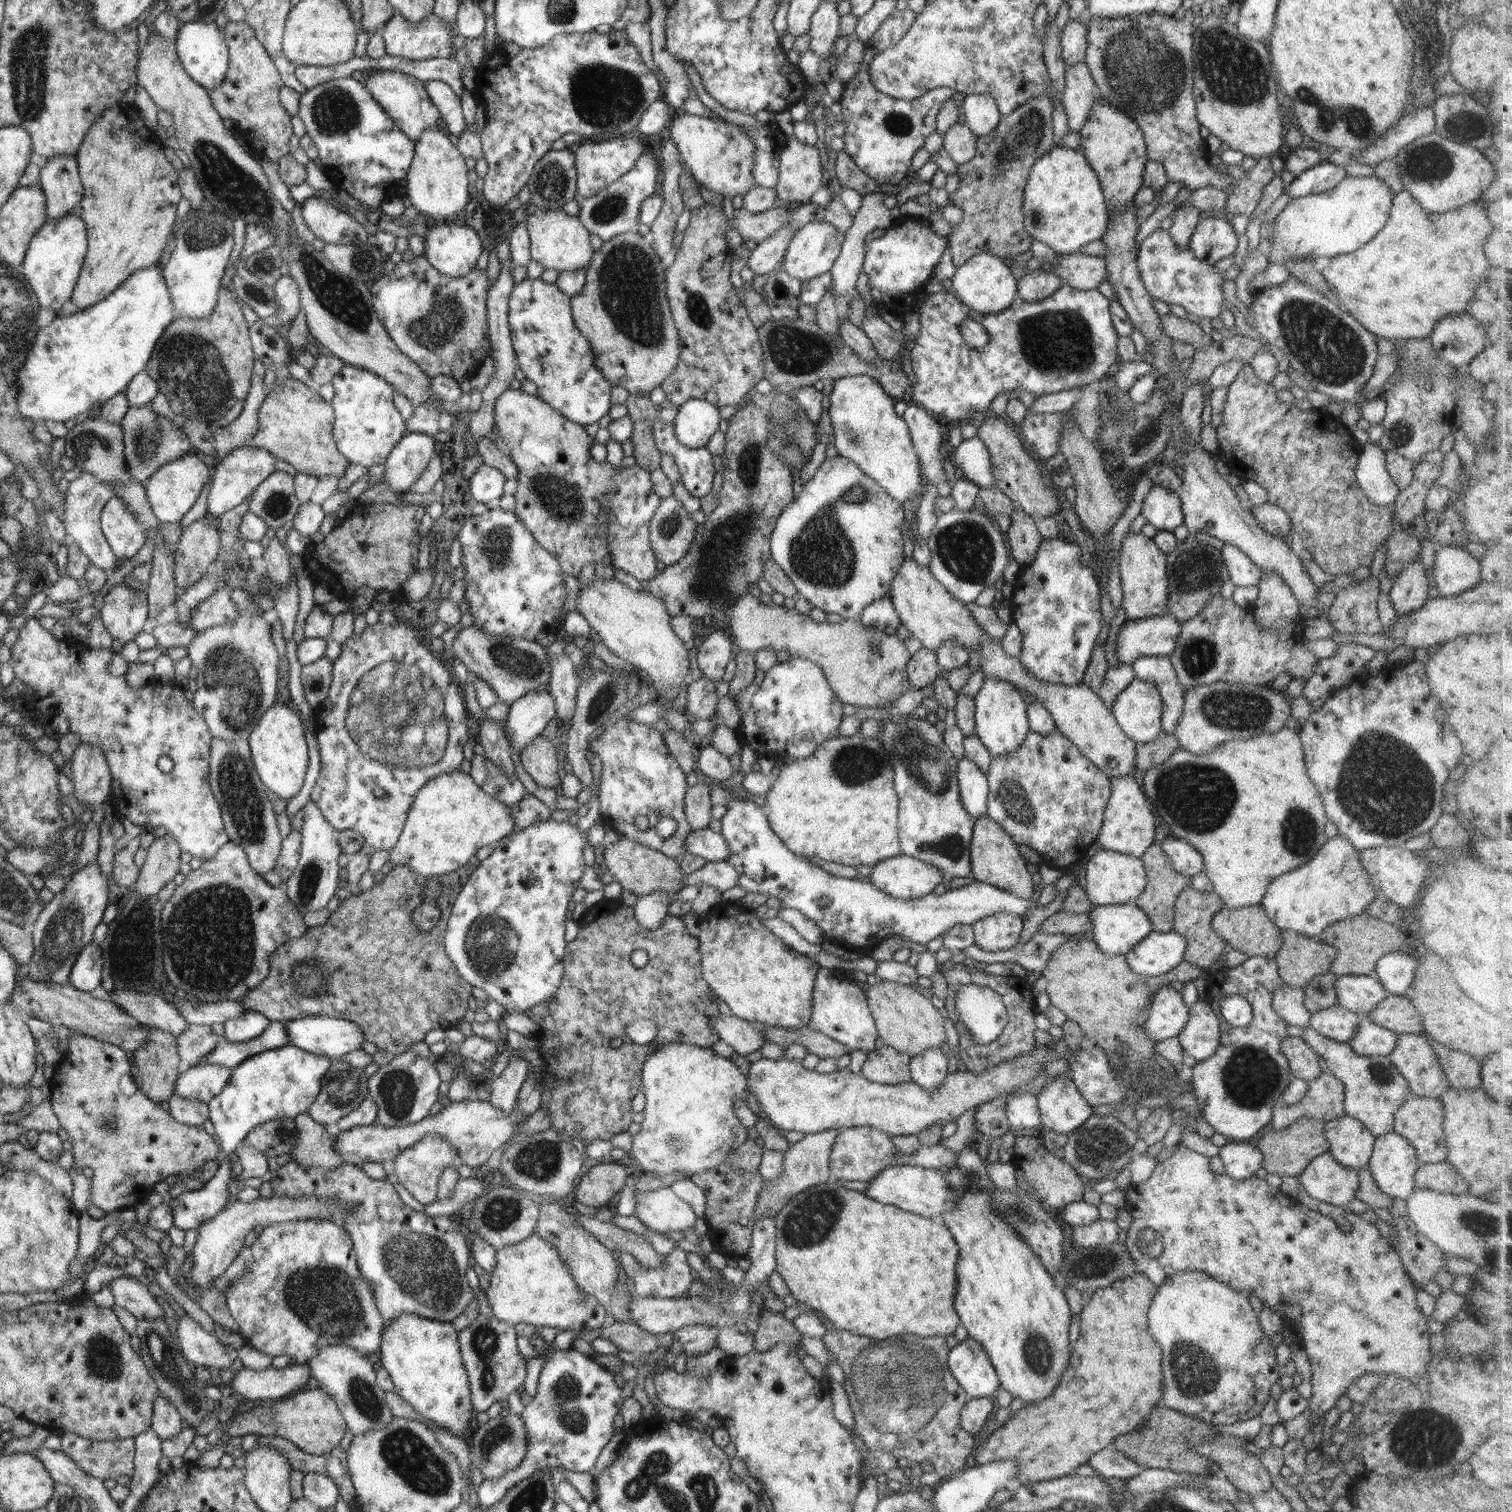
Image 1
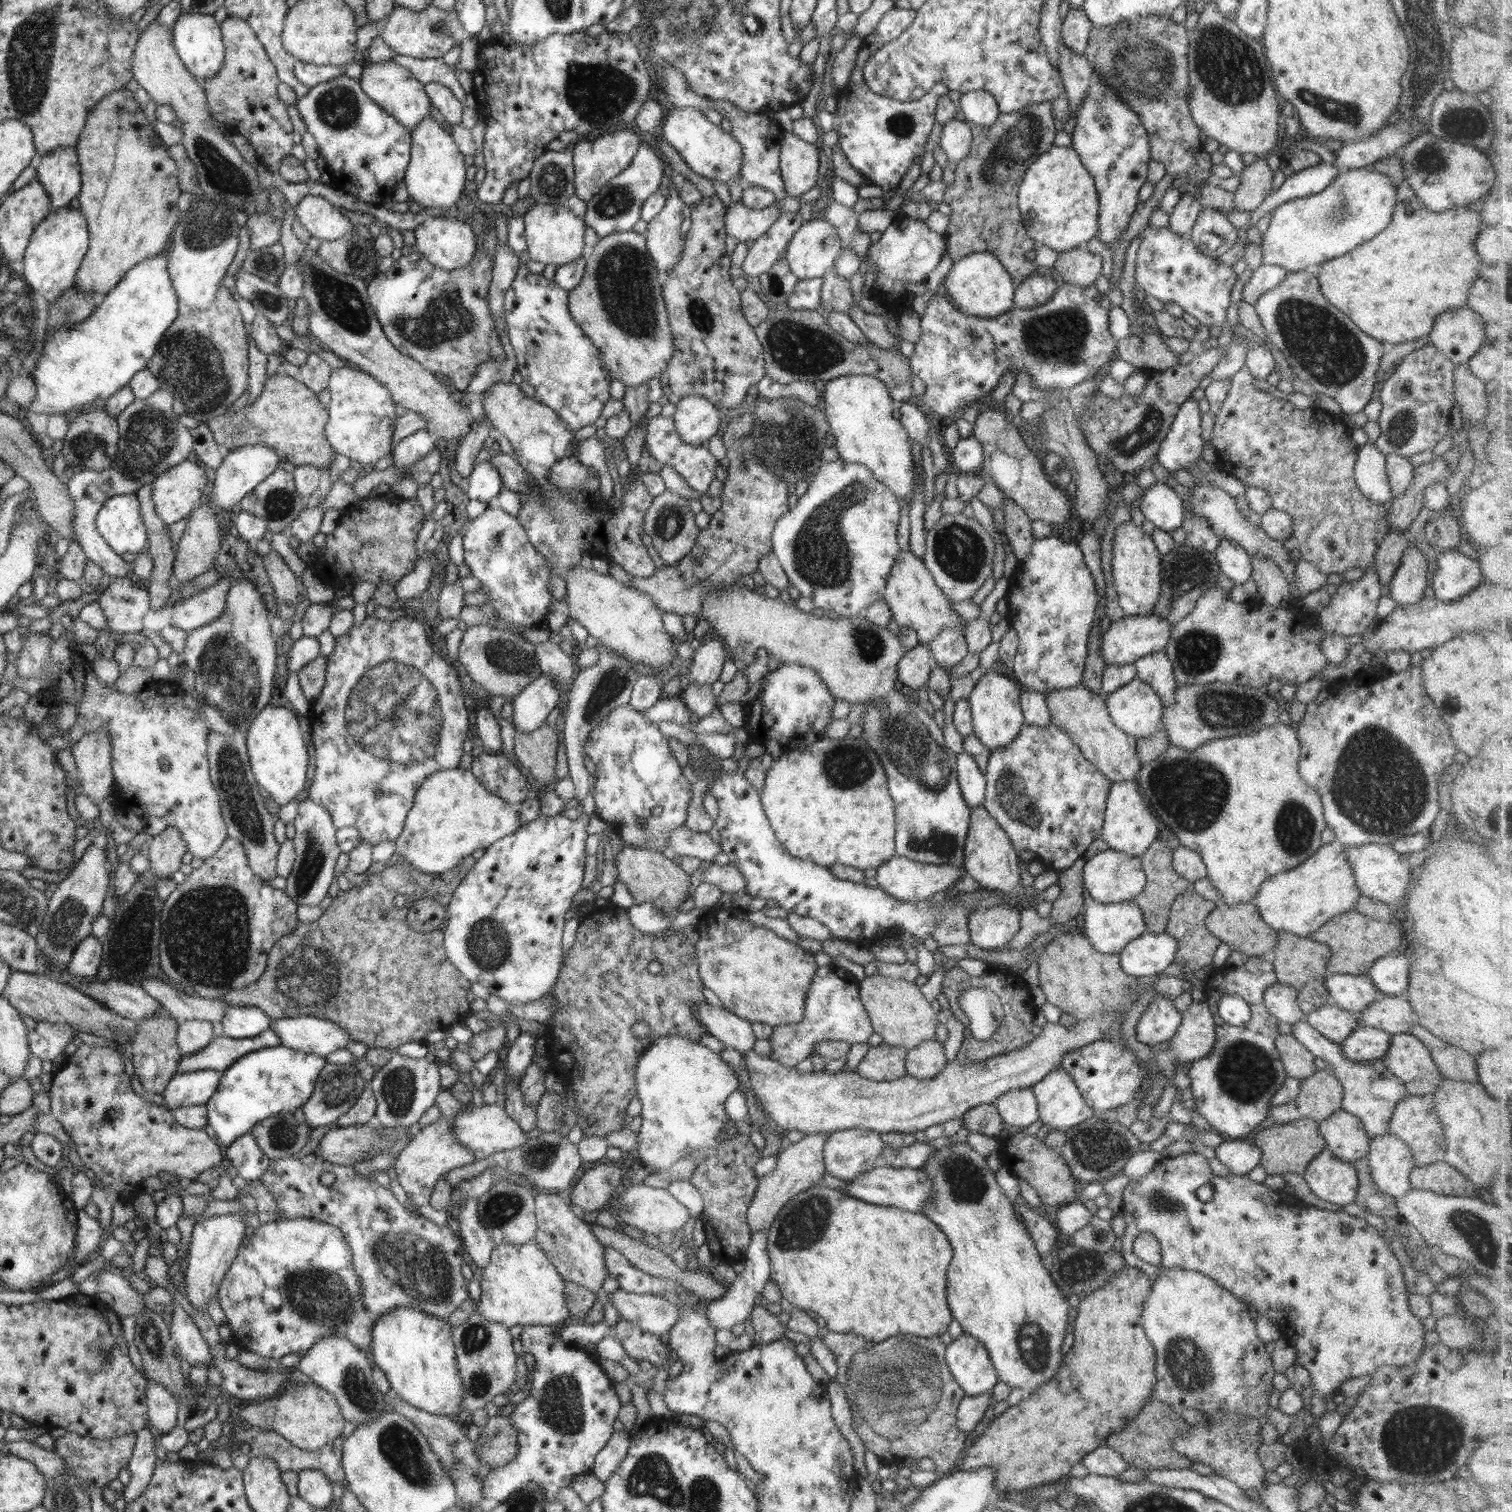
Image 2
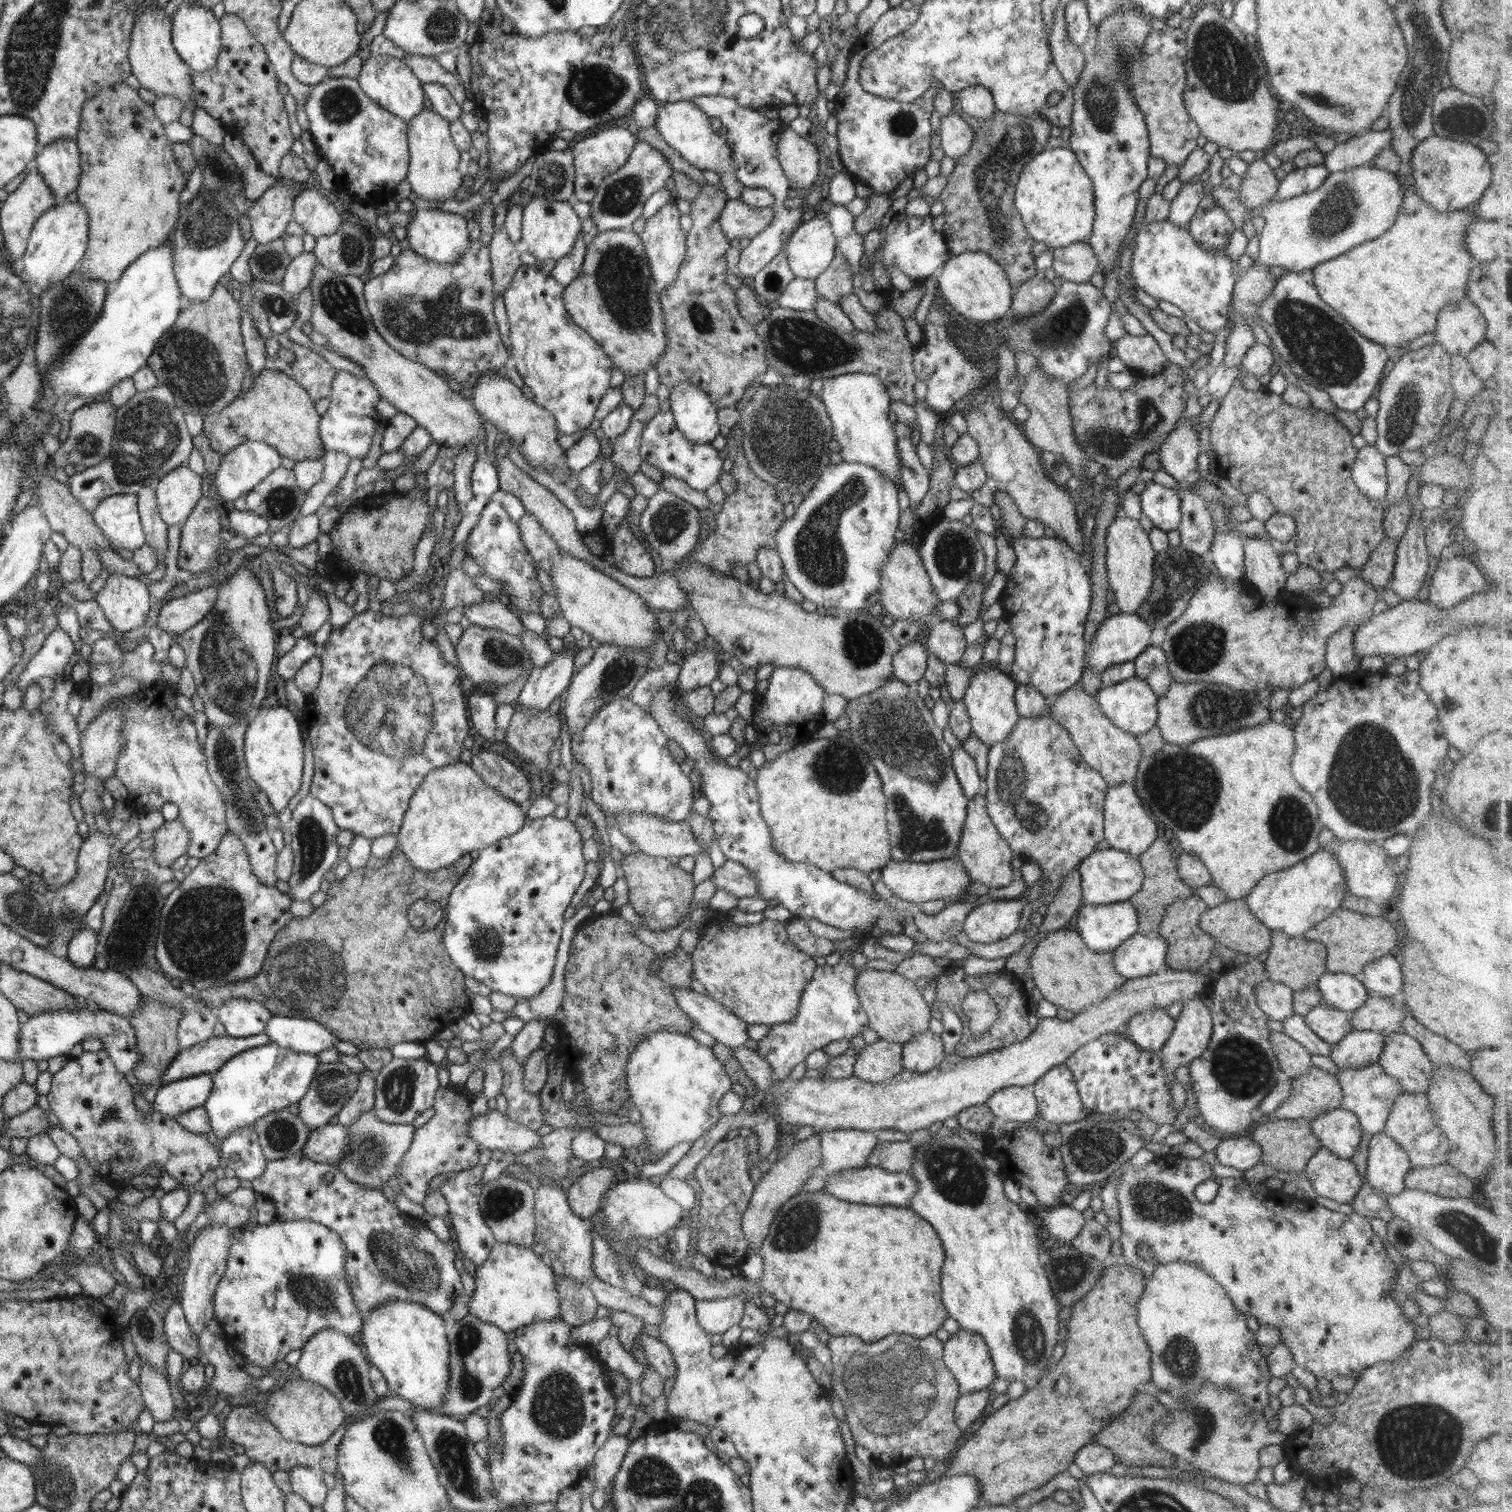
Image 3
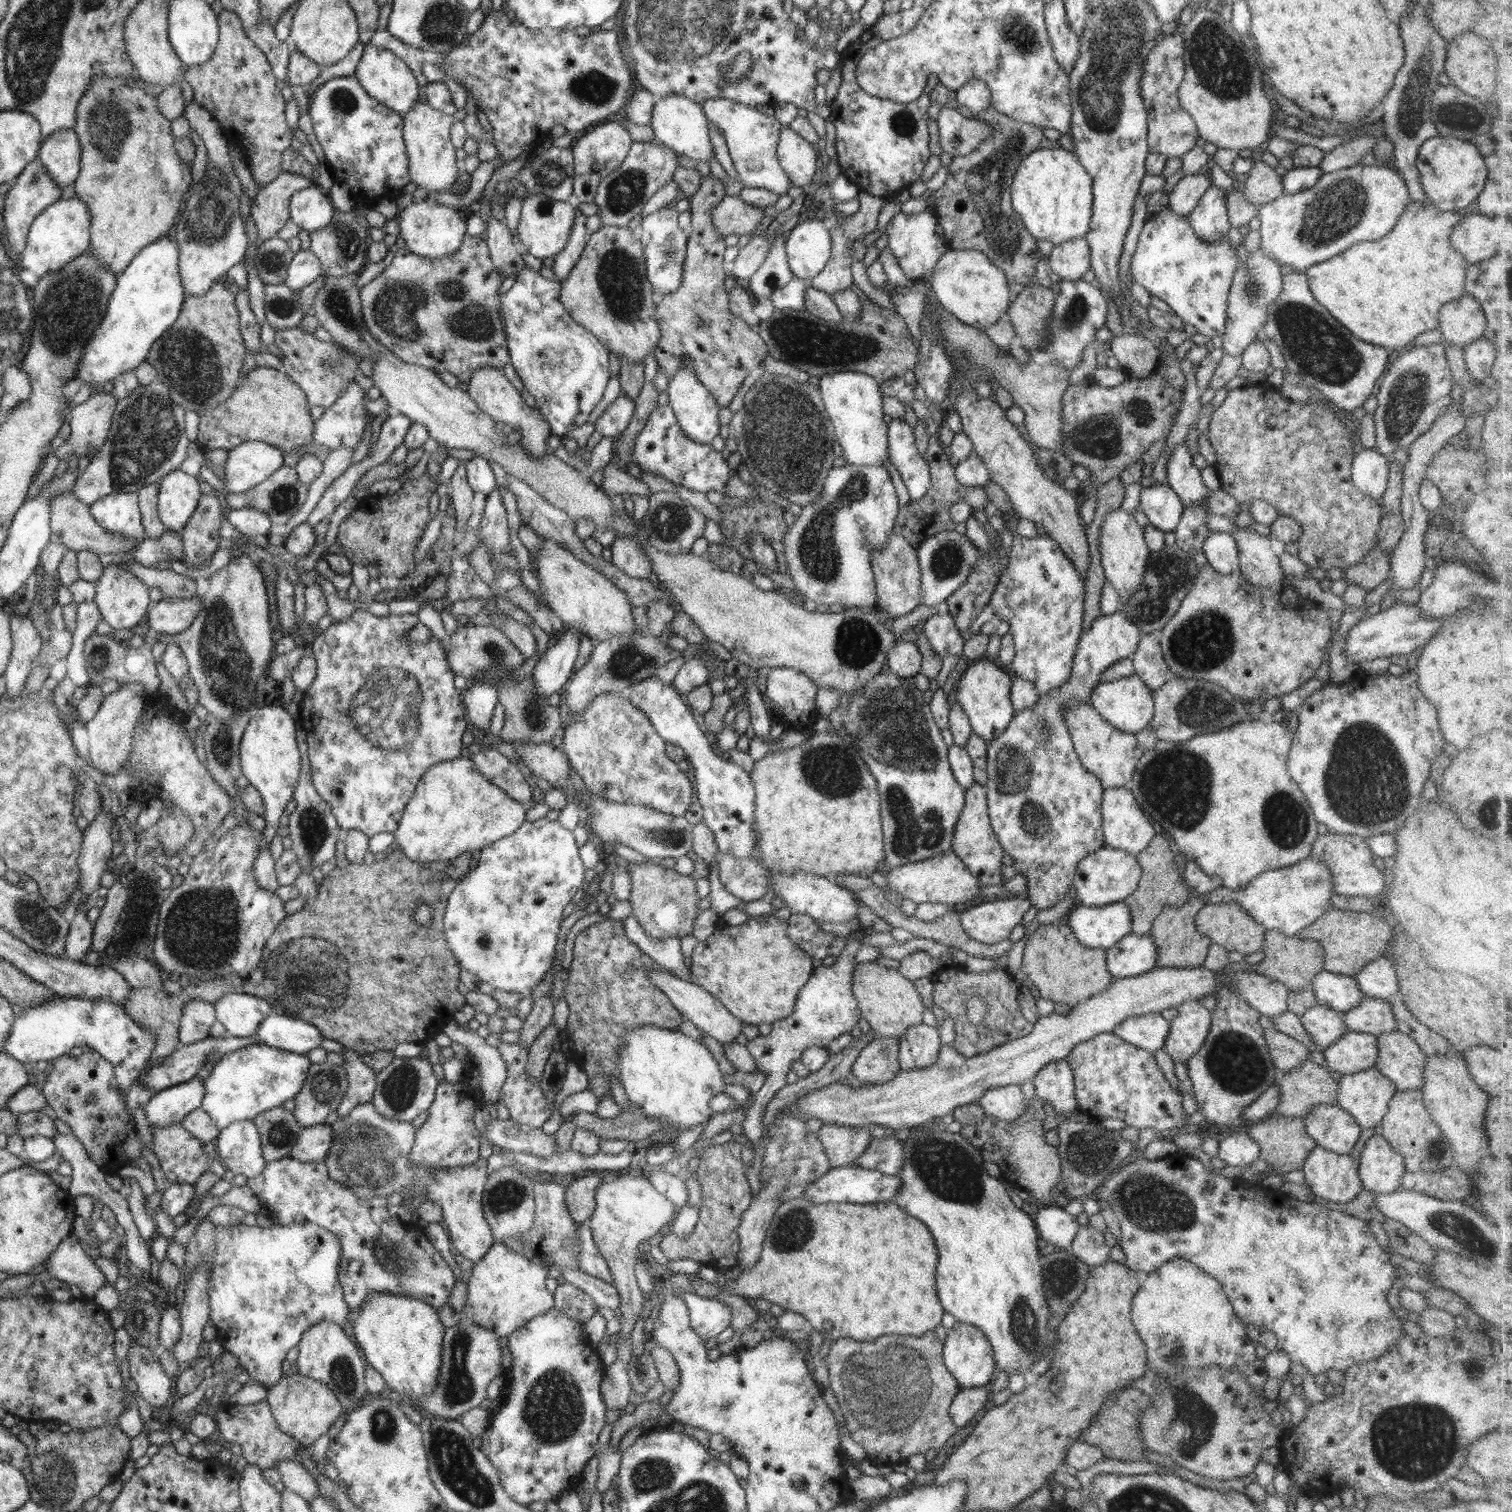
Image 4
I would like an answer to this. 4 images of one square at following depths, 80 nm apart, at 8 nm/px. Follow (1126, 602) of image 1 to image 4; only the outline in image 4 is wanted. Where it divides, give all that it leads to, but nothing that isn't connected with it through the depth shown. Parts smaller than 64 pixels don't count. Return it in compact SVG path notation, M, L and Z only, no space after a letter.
M1121 506L1108 512L1102 521L1099 534L1099 553L1105 577L1118 590L1121 598L1119 605L1123 605L1143 583L1144 571L1146 571L1151 550L1146 544L1143 528L1133 515L1127 513Z

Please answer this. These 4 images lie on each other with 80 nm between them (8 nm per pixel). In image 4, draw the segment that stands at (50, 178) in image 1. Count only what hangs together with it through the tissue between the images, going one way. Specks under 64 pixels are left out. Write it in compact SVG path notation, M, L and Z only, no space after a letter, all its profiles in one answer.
M72 129L55 130L43 140L37 158L61 190L75 184L81 161L77 134Z

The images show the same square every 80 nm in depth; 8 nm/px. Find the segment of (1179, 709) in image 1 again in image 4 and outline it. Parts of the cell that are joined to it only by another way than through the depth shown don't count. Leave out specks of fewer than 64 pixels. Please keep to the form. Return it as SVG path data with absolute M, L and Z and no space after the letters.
M1152 633L1140 635L1130 659L1133 662L1134 675L1141 678L1152 690L1159 689L1171 677L1159 641Z

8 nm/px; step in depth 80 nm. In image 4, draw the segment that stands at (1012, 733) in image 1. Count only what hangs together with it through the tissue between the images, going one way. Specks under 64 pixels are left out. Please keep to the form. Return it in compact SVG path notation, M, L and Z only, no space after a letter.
M992 654L968 662L959 680L957 691L952 697L961 704L964 712L968 715L973 733L985 741L998 738L1007 729L1008 723L1016 712L1010 700L1011 684L1011 674L994 660Z

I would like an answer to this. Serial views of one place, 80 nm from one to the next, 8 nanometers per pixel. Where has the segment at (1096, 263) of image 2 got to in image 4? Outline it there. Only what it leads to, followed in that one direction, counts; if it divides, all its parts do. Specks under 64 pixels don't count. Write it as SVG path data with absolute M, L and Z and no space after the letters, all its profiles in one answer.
M1084 237L1054 245L1046 259L1061 280L1082 280L1082 274L1091 269L1090 249Z

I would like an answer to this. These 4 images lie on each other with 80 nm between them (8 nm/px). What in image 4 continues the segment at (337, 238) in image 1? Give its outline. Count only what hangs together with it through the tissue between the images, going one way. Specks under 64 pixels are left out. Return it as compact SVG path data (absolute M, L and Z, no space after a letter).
M317 185L294 192L290 202L289 218L309 232L330 225L336 210L327 193Z

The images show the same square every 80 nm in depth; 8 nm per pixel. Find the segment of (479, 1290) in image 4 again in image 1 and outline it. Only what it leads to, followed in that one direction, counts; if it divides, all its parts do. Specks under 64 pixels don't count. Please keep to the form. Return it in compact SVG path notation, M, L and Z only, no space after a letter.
M532 1234L522 1242L497 1251L496 1268L490 1273L490 1288L485 1293L494 1315L493 1318L514 1326L524 1323L534 1325L536 1328L551 1327L561 1330L589 1331L602 1328L608 1315L594 1295L588 1295L576 1285L566 1267L566 1262L562 1261L554 1244L544 1241L538 1234Z

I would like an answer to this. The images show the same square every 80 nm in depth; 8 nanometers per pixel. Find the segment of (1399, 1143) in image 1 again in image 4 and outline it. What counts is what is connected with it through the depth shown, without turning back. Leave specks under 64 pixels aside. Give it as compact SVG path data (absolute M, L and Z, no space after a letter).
M1381 1134L1374 1135L1364 1143L1358 1172L1365 1190L1390 1194L1402 1188L1404 1157Z

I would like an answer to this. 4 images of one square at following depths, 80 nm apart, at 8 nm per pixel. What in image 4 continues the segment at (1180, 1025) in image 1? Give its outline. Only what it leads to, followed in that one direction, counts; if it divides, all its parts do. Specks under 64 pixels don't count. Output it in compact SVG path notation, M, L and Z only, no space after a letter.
M1148 1013L1123 1020L1112 1029L1112 1033L1133 1046L1155 1053L1164 1049L1170 1023L1160 1013Z

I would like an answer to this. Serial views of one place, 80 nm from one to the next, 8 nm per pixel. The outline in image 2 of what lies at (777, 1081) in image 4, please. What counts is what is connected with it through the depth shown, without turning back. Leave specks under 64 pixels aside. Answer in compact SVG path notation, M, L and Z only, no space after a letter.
M839 967L817 968L805 996L804 1016L800 1022L773 1027L773 1032L769 1036L770 1044L772 1045L772 1053L770 1053L769 1058L784 1066L795 1067L813 1053L814 1045L822 1041L842 1041L850 1046L860 1043L868 1044L870 1035L873 1032L870 1017L859 995L856 979L848 971Z

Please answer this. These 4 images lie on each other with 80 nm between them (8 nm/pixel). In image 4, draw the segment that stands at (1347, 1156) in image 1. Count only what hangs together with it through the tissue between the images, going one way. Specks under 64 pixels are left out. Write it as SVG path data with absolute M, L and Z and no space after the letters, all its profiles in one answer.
M1337 1104L1316 1105L1302 1119L1310 1138L1322 1148L1338 1154L1350 1154L1363 1129Z

